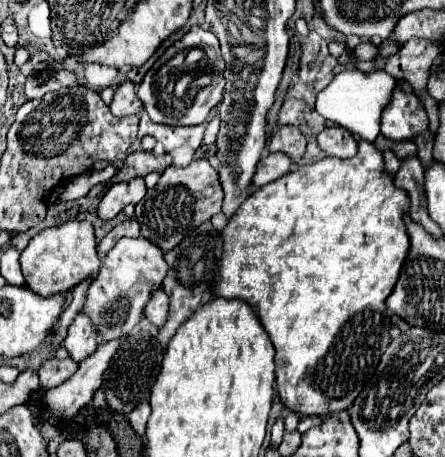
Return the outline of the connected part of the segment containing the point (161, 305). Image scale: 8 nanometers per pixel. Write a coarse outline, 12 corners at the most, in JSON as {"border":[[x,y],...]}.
{"border":[[156,290],[144,308],[156,328],[166,322],[170,300],[164,290]]}

